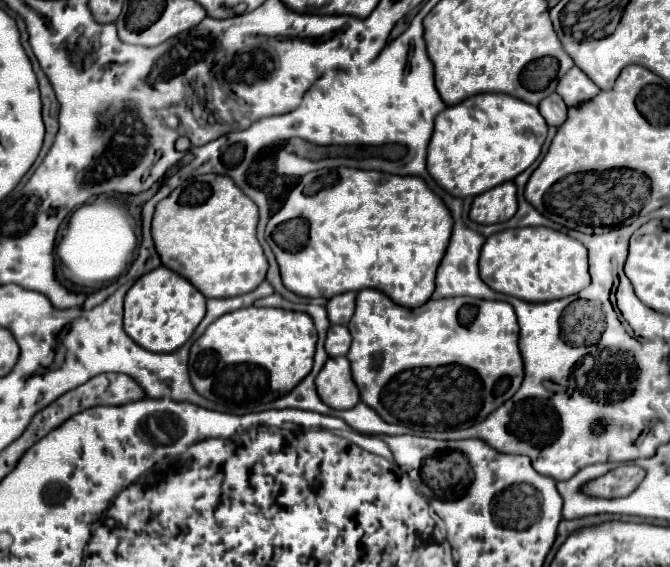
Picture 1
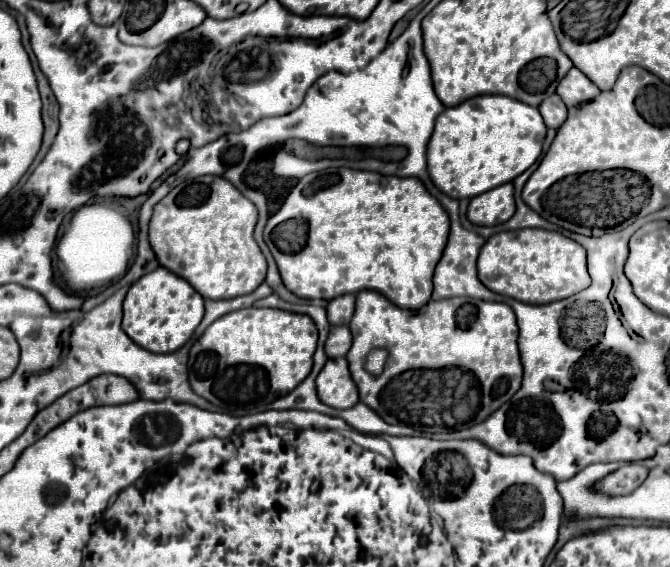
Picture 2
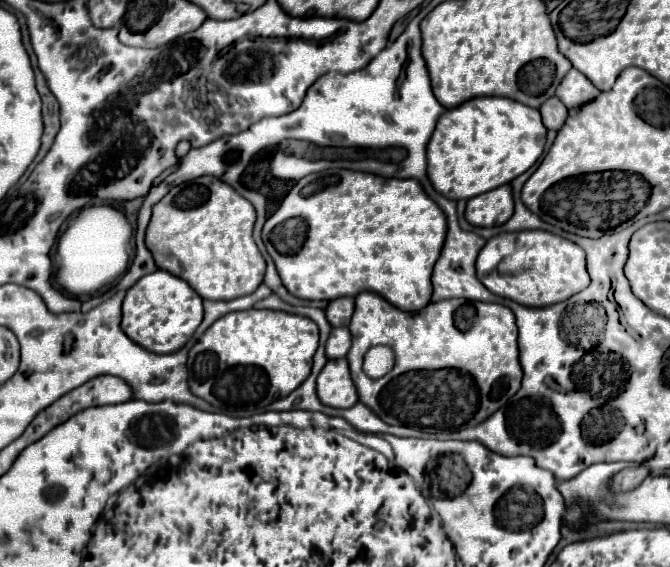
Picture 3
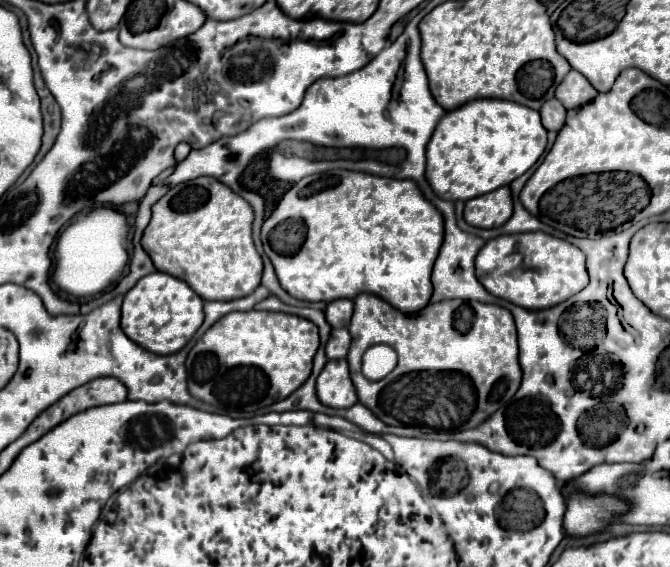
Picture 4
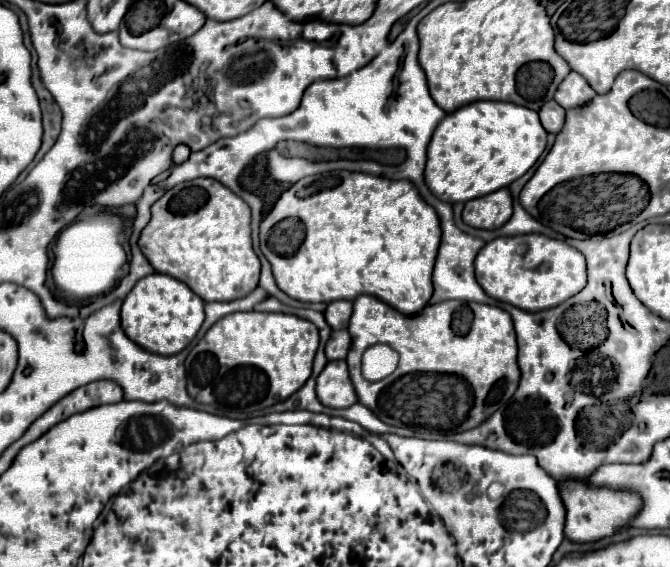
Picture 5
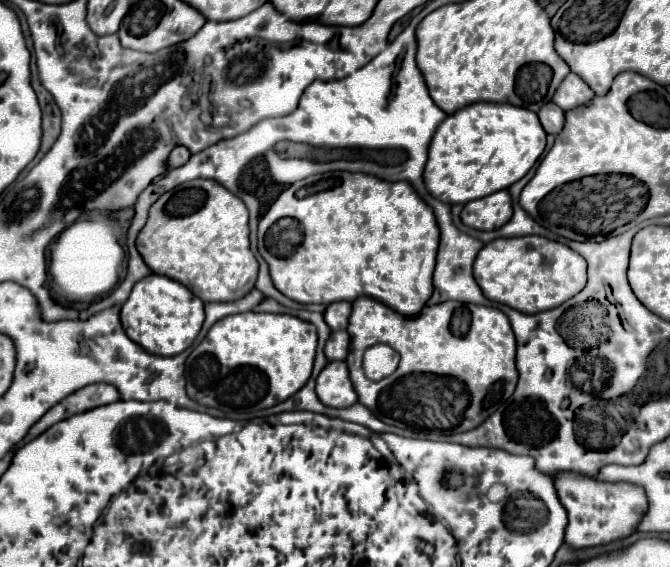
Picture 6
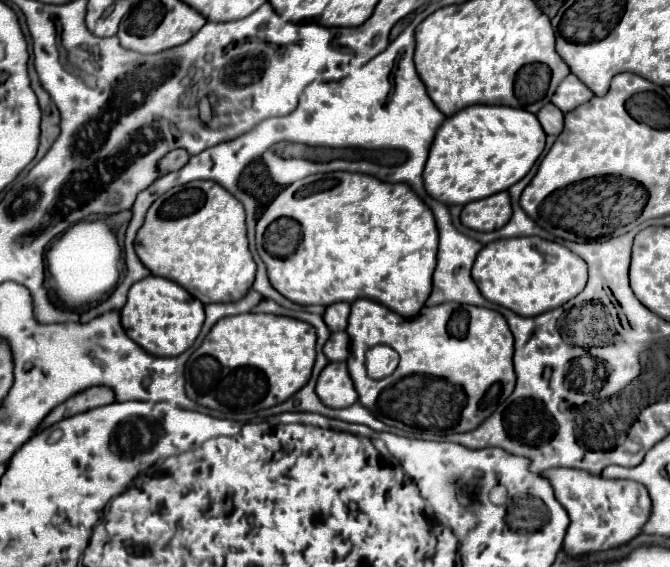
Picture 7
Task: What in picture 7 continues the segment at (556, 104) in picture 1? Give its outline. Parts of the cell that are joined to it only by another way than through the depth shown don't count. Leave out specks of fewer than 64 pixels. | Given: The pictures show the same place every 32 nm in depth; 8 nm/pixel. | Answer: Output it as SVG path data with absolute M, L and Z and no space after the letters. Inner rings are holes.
M546 104L544 108L540 108L540 112L536 116L538 116L538 122L542 124L542 128L544 128L546 134L558 136L562 132L564 114L554 104Z

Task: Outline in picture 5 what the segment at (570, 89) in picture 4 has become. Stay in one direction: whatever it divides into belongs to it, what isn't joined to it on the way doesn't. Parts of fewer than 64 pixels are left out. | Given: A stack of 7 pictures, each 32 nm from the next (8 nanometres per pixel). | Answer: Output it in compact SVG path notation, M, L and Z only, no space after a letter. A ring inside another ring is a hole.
M570 72L562 84L558 86L556 94L554 94L554 100L564 108L564 110L570 110L570 108L576 108L576 106L582 106L586 104L588 100L594 98L594 90L590 88L590 84L576 72Z

